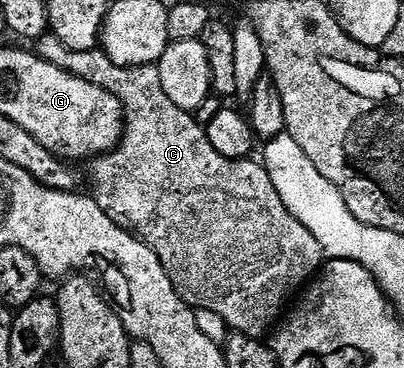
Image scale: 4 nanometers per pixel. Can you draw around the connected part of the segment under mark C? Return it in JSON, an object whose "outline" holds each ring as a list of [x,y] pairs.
{"outline":[[[51,33],[39,40],[38,53],[72,75],[106,89],[124,106],[126,126],[119,147],[106,155],[95,156],[87,164],[86,183],[92,186],[91,194],[102,213],[144,240],[160,258],[174,289],[189,307],[218,313],[233,332],[241,335],[255,339],[267,336],[277,326],[288,295],[295,296],[319,272],[326,256],[314,233],[286,209],[263,162],[256,160],[255,163],[252,157],[227,159],[218,153],[207,140],[205,124],[199,123],[193,112],[178,109],[166,97],[159,66],[114,65],[103,50],[78,53],[66,49]]]}

